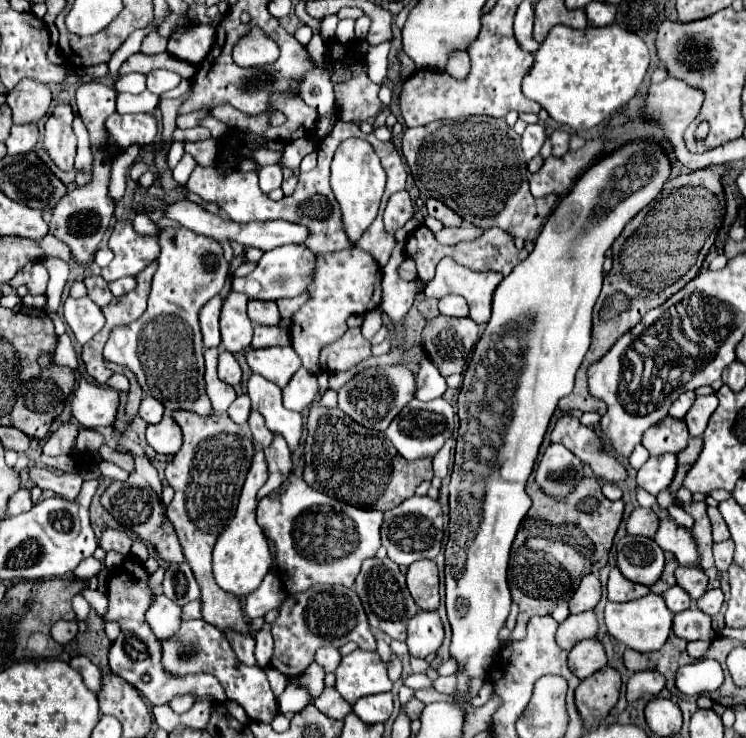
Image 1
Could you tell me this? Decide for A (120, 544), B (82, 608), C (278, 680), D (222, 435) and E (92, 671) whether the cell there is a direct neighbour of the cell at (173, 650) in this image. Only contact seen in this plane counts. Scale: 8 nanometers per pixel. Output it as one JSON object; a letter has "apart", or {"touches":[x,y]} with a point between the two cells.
{"A":{"touches":[189,674]},"B":"apart","C":{"touches":[269,683]},"D":{"touches":[212,624]},"E":"apart"}

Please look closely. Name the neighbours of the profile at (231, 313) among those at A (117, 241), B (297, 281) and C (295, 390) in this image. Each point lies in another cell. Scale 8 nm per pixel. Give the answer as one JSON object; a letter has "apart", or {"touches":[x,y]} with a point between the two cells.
{"A":"apart","B":{"touches":[240,292]},"C":"apart"}

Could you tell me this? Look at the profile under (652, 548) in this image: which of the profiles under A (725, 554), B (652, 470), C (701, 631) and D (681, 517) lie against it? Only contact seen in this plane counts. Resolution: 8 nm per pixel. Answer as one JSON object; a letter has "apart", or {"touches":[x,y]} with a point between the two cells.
{"A":"apart","B":"apart","C":"apart","D":"apart"}

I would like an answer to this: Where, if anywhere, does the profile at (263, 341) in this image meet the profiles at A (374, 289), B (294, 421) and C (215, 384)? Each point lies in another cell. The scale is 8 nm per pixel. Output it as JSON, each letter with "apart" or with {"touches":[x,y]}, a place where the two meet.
{"A":{"touches":[289,336]},"B":"apart","C":"apart"}

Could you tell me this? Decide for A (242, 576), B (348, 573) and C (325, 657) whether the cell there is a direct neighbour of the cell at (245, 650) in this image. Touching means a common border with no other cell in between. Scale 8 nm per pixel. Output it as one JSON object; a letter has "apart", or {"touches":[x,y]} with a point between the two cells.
{"A":"apart","B":"apart","C":"apart"}

